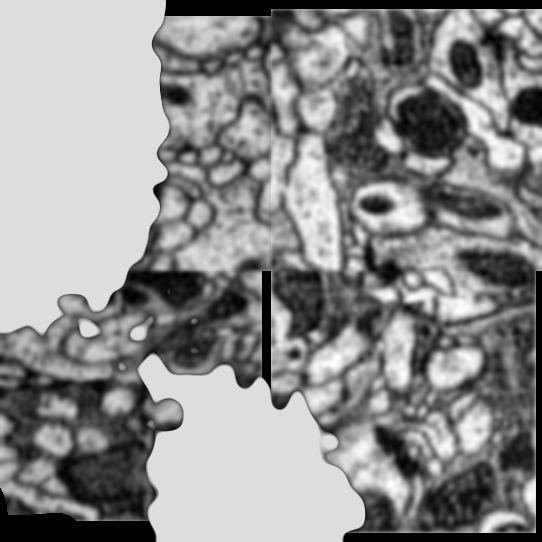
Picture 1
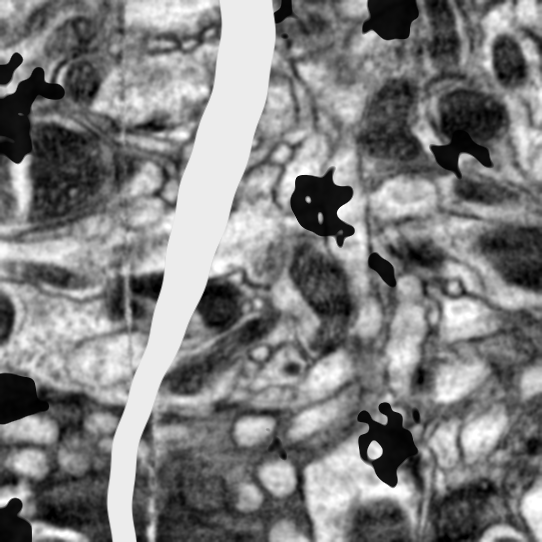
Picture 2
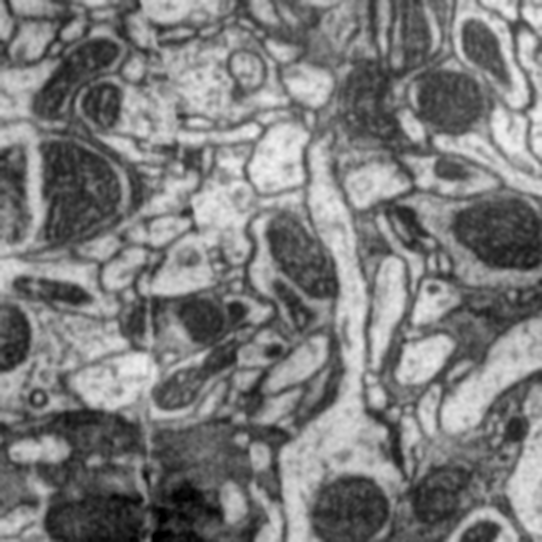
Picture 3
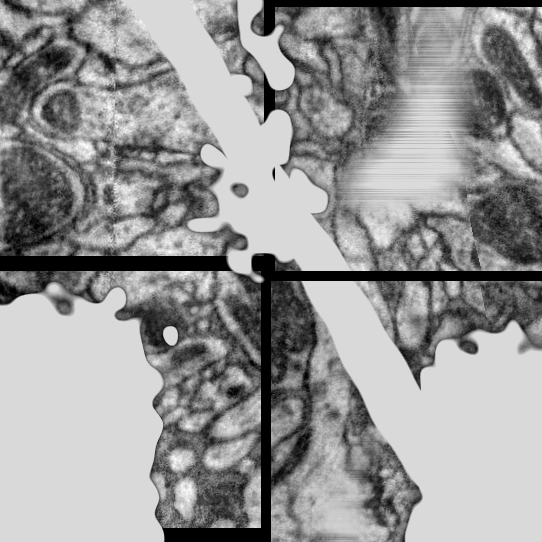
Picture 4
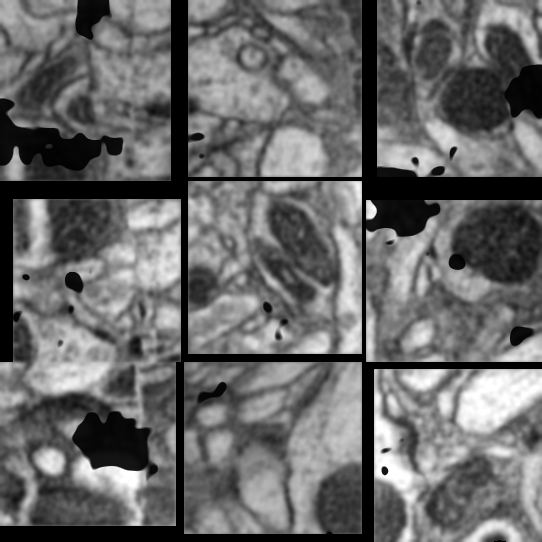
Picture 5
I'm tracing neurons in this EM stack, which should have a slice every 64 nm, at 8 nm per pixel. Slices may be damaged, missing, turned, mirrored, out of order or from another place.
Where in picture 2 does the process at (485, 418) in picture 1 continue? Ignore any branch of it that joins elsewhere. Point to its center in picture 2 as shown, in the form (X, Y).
(480, 439)

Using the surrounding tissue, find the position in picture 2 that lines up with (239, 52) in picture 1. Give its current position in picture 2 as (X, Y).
(213, 27)

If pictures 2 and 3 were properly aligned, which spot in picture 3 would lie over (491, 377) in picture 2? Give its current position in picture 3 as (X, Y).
(464, 356)

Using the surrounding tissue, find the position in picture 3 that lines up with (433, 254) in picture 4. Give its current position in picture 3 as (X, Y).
(408, 226)

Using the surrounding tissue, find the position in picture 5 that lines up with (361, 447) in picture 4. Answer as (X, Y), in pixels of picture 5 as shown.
(396, 394)

